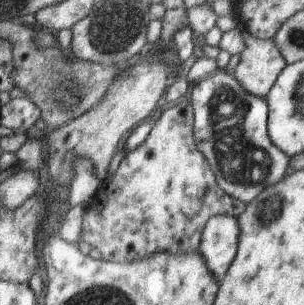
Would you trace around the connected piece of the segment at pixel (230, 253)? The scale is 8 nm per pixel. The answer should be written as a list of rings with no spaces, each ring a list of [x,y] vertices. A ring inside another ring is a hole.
[[[215,215],[206,222],[198,250],[219,282],[235,258],[239,237],[240,226],[236,216]]]

